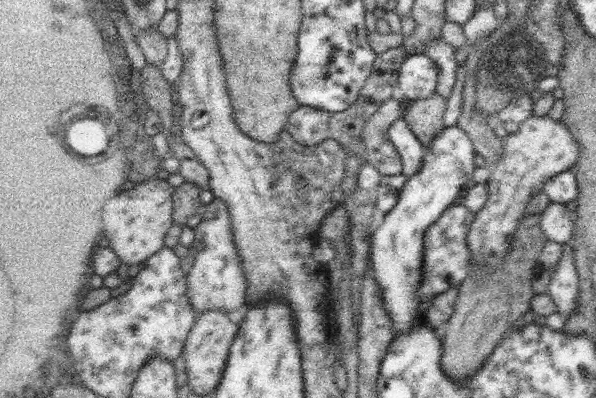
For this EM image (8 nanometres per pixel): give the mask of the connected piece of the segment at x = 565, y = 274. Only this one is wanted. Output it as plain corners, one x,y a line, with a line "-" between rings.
565,244
548,284
548,293
556,304
556,312
565,319
576,313
574,310
577,306
579,287
574,250
570,244

